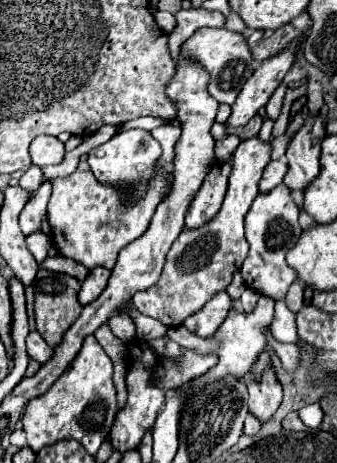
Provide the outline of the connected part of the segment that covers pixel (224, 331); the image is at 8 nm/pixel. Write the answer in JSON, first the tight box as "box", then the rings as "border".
{"box":[167,296,275,384],"border":[[[261,296],[261,300],[257,302],[255,310],[251,314],[243,314],[243,312],[237,312],[233,306],[225,318],[225,322],[217,328],[215,334],[211,334],[209,338],[201,338],[193,332],[189,332],[185,326],[179,326],[179,328],[169,328],[167,330],[167,336],[174,342],[177,342],[181,347],[194,350],[199,354],[217,354],[221,356],[217,368],[209,370],[203,378],[199,378],[197,382],[199,384],[205,384],[205,382],[217,382],[221,380],[221,376],[233,372],[235,376],[245,376],[245,372],[251,368],[251,364],[257,360],[255,356],[259,356],[259,352],[263,352],[263,348],[267,346],[265,342],[265,324],[271,324],[271,318],[273,318],[273,304],[275,300],[271,298],[265,298]]]}

